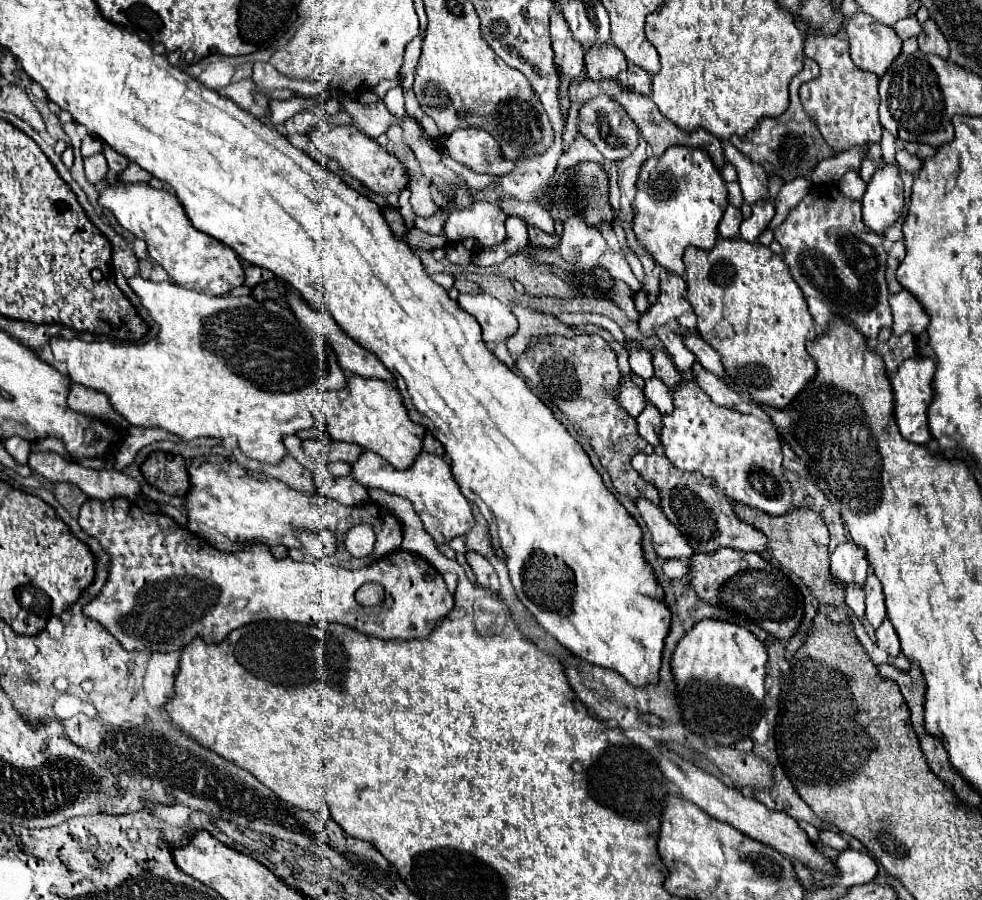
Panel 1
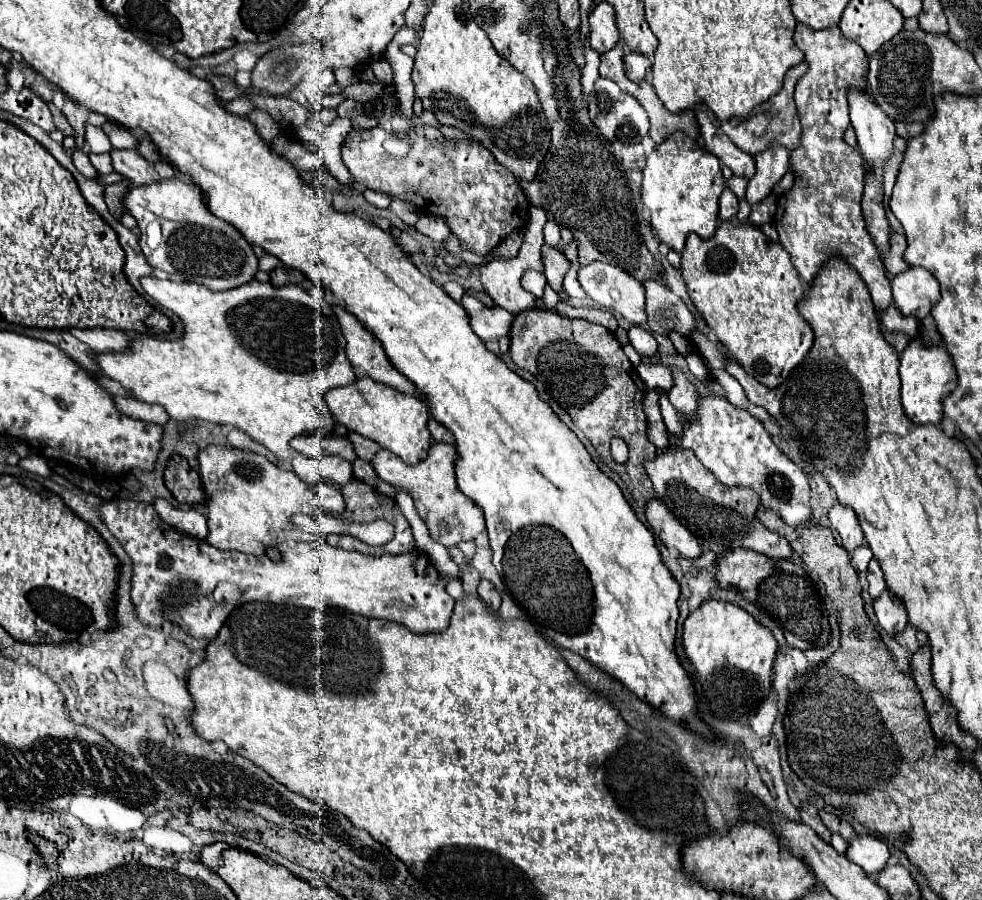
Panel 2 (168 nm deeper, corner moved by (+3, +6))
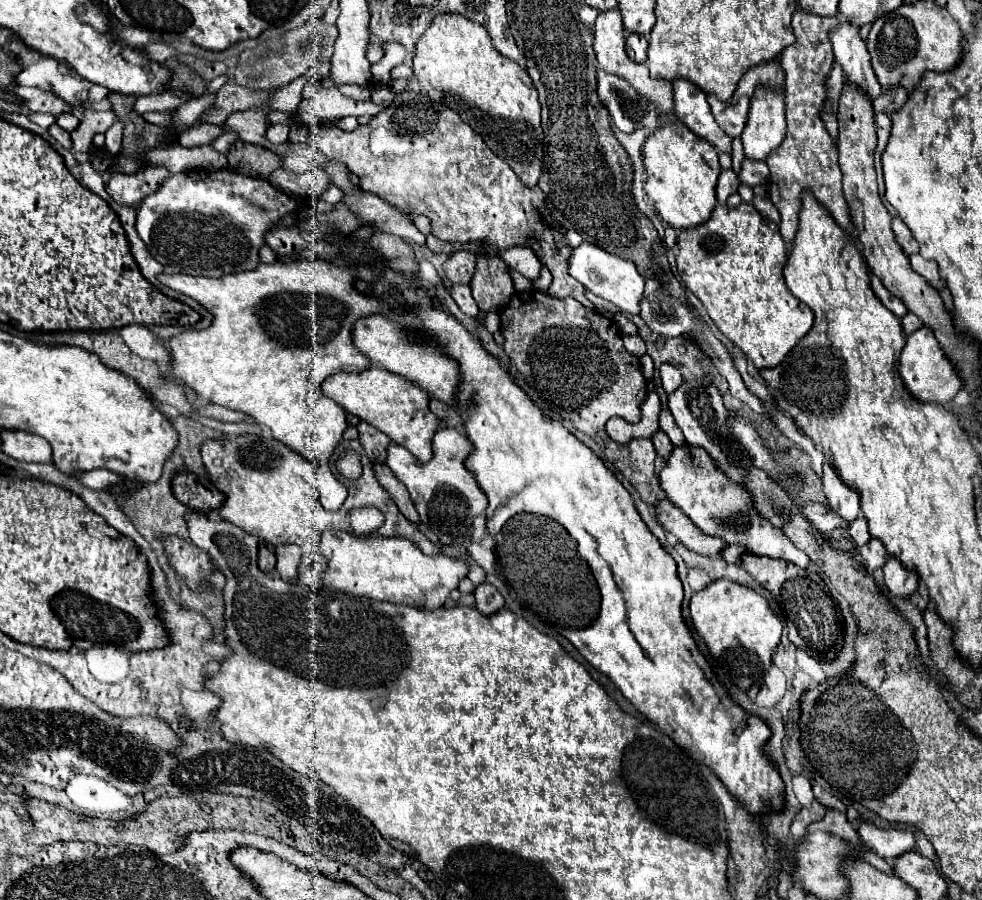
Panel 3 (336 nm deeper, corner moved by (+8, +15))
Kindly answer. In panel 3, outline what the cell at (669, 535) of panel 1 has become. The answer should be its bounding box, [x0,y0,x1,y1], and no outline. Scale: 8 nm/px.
[656,500,726,556]

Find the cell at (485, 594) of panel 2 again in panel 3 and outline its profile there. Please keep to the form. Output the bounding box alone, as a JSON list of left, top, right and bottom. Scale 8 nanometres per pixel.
[474,582,504,616]

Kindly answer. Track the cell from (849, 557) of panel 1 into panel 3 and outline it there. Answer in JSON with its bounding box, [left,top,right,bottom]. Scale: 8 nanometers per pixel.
[822,462,860,522]

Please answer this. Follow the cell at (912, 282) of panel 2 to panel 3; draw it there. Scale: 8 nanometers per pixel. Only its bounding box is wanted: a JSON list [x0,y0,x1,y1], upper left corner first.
[910,254,944,290]

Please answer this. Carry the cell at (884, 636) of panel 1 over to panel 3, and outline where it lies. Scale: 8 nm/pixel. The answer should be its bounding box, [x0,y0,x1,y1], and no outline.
[884,558,918,596]

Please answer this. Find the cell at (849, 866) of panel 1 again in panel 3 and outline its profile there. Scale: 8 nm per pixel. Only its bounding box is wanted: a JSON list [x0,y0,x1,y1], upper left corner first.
[858,822,916,858]

